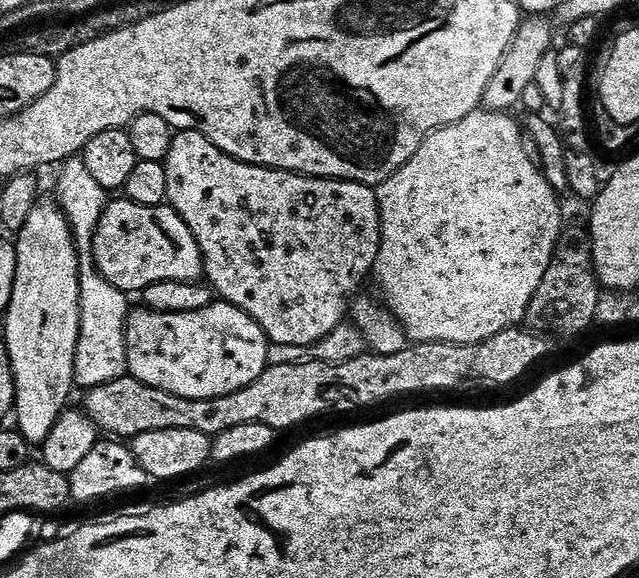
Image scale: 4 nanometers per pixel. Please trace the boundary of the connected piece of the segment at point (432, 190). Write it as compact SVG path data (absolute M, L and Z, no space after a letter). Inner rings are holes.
M483 107L457 123L436 129L423 140L419 150L402 167L377 186L377 196L383 230L379 257L375 260L375 273L377 278L379 277L380 287L383 288L382 300L386 308L403 326L404 333L412 342L444 341L450 345L476 345L493 339L493 335L501 331L516 328L526 318L529 303L537 287L541 287L545 271L555 259L555 249L559 246L559 237L564 231L565 222L563 209L555 198L558 197L557 190L543 177L542 168L537 164L536 158L529 156L525 151L525 133L520 122L518 125L506 112Z

